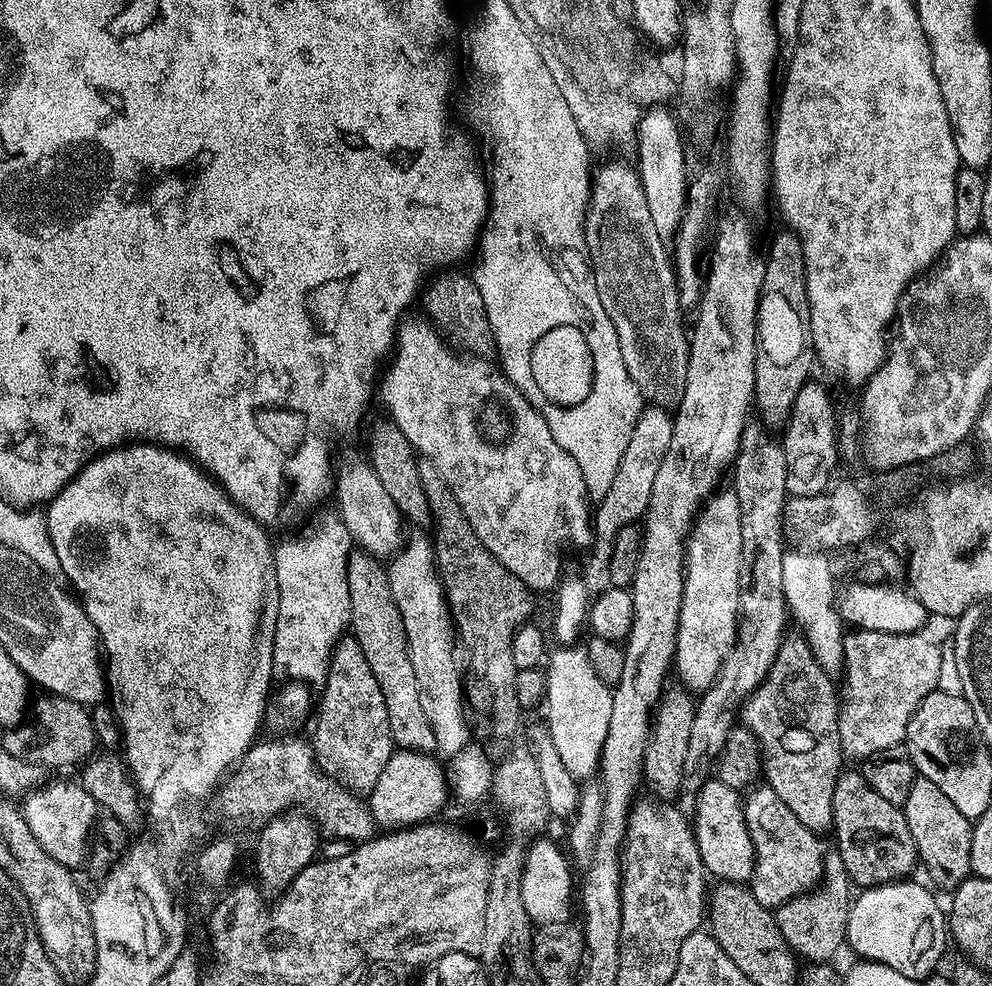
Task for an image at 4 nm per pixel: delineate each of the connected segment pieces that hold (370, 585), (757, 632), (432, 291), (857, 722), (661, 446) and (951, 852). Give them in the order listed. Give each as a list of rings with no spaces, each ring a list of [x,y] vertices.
[[[353,550],[349,554],[348,578],[352,611],[350,632],[362,646],[362,652],[366,654],[366,660],[378,678],[382,698],[386,698],[392,743],[397,749],[435,753],[434,726],[430,726],[430,718],[426,718],[426,709],[422,706],[418,677],[414,675],[414,662],[410,662],[406,626],[402,626],[402,614],[398,614],[398,606],[390,594],[385,565],[368,552]]]
[[[749,422],[744,427],[744,436],[740,439],[740,449],[734,461],[734,471],[731,473],[732,484],[738,506],[742,514],[742,562],[740,563],[740,623],[736,629],[736,643],[732,645],[730,654],[720,667],[716,676],[716,683],[699,697],[694,714],[694,726],[690,726],[690,744],[686,747],[688,764],[700,764],[707,756],[712,756],[725,751],[729,743],[728,731],[738,724],[738,713],[741,703],[770,674],[774,666],[775,656],[779,652],[779,646],[784,641],[786,628],[784,623],[789,623],[790,613],[788,604],[782,594],[782,558],[786,551],[784,506],[790,499],[790,493],[786,486],[786,454],[784,445],[779,439],[768,436],[769,429],[756,422]]]
[[[446,270],[439,273],[438,278],[431,280],[421,291],[420,304],[426,308],[426,313],[435,325],[449,337],[453,338],[461,349],[467,353],[488,356],[495,351],[493,334],[490,330],[489,319],[486,317],[485,303],[479,293],[475,279],[468,273]]]
[[[852,630],[844,638],[844,688],[842,684],[842,703],[839,705],[838,730],[841,731],[841,746],[849,761],[863,762],[869,756],[882,750],[901,747],[908,734],[910,718],[918,710],[922,698],[937,691],[940,671],[944,660],[940,657],[940,648],[920,632],[890,634],[889,632],[866,632]]]
[[[648,406],[643,409],[634,426],[634,434],[630,434],[626,454],[622,454],[622,462],[618,462],[618,474],[614,474],[614,482],[610,490],[606,490],[606,498],[598,501],[597,508],[600,509],[594,512],[594,539],[587,549],[588,557],[584,560],[582,570],[589,597],[601,596],[607,588],[612,587],[610,554],[614,554],[614,538],[618,538],[618,530],[627,524],[637,523],[648,511],[654,477],[658,475],[658,466],[662,466],[666,458],[666,450],[670,450],[672,421],[673,417],[667,407]]]
[[[923,778],[916,779],[910,786],[910,794],[902,811],[910,826],[910,834],[914,834],[919,863],[922,868],[924,864],[928,871],[927,879],[937,889],[956,889],[972,872],[970,842],[973,821],[966,819],[962,810],[958,810],[958,806],[954,806],[954,802],[950,802],[950,798],[946,798],[946,794],[942,794],[942,790],[934,786],[934,782]]]

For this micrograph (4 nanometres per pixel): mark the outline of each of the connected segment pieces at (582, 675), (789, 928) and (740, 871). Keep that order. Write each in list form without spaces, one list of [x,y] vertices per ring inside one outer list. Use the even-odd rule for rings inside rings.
[[[587,647],[555,648],[546,660],[546,691],[542,701],[544,720],[548,723],[546,734],[554,742],[562,766],[574,778],[581,778],[595,773],[600,763],[600,751],[610,726],[612,688],[595,672]]]
[[[828,862],[824,866],[822,883],[793,900],[787,900],[775,909],[778,930],[782,930],[782,938],[786,938],[788,947],[797,957],[808,962],[828,962],[841,947],[845,947],[848,938],[848,910],[850,907],[850,881],[843,864]]]
[[[710,778],[696,796],[696,818],[694,817],[696,845],[705,869],[712,872],[720,882],[744,884],[751,881],[756,868],[756,851],[750,838],[750,830],[744,821],[744,805],[737,789],[717,778]]]

